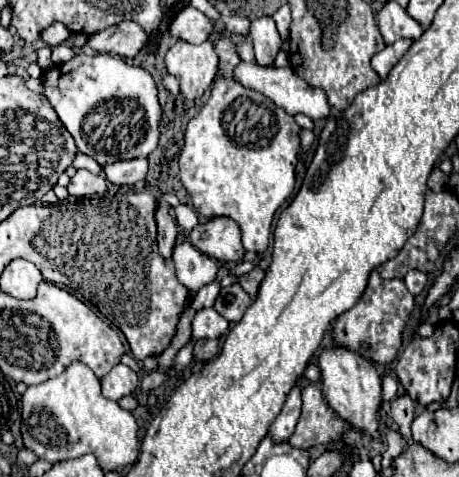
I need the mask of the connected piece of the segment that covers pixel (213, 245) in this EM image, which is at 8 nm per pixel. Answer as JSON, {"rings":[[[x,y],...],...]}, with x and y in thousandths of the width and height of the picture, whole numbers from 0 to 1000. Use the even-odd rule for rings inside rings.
{"rings":[[[464,455],[412,488],[416,514],[473,547],[521,547],[534,535],[521,472],[503,455]]]}

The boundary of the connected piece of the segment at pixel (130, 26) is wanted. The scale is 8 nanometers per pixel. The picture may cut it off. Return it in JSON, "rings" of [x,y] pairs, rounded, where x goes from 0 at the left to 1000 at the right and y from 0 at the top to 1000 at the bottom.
{"rings":[[[264,44],[207,73],[194,73],[194,99],[216,111],[251,111],[290,124],[320,90],[320,69],[294,44]]]}

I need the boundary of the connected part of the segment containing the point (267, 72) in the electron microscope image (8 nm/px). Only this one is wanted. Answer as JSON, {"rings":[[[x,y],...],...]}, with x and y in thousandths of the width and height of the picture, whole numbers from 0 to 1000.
{"rings":[[[525,128],[521,140],[512,140],[512,166],[525,170],[534,182],[547,182],[547,187],[556,187],[556,191],[569,191],[569,195],[582,199],[603,224],[621,229],[630,241],[660,237],[660,241],[678,245],[682,254],[691,254],[691,249],[717,245],[717,237],[721,237],[721,220],[717,220],[717,212],[712,212],[708,191],[695,187],[695,182],[678,182],[673,174],[664,174],[651,157],[643,157],[643,149],[638,149],[634,140],[621,140],[621,145],[564,140],[564,136]]]}

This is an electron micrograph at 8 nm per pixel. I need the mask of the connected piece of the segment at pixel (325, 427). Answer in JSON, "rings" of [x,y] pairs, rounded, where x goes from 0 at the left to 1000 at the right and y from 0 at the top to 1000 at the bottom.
{"rings":[[[669,807],[656,824],[656,841],[656,878],[647,887],[643,908],[630,920],[638,937],[673,941],[717,933],[734,925],[752,899],[760,899],[760,891],[721,862],[691,807]]]}

